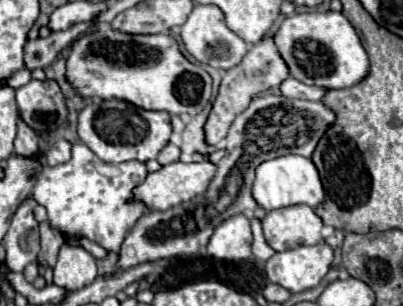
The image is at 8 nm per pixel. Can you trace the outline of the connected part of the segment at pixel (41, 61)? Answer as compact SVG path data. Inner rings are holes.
M77 23L67 31L61 33L51 33L49 37L39 37L33 41L27 41L25 45L25 67L29 71L39 69L39 67L47 67L55 61L55 57L59 55L59 51L63 51L73 39L77 39L81 33L87 31L87 27L91 27L91 23Z

